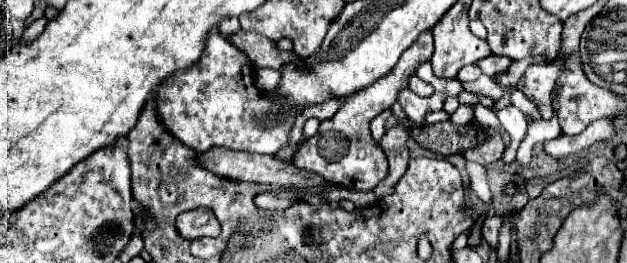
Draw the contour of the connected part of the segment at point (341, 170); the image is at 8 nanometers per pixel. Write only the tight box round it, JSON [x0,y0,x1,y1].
[292,31,434,191]

